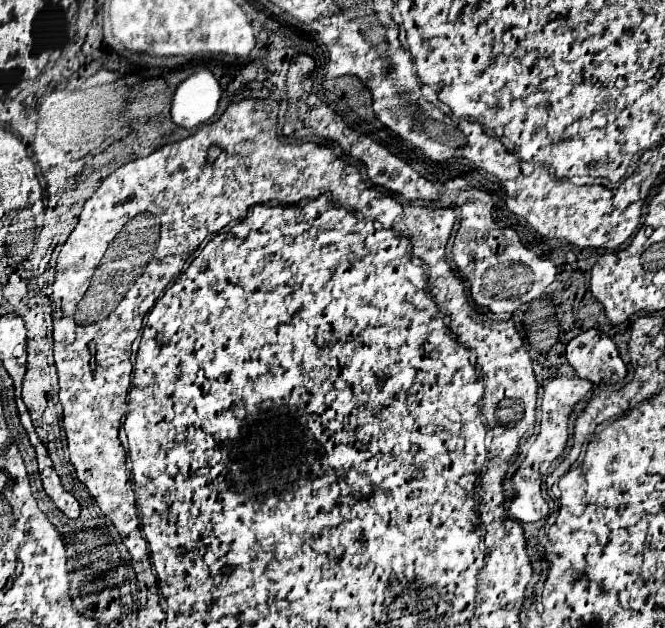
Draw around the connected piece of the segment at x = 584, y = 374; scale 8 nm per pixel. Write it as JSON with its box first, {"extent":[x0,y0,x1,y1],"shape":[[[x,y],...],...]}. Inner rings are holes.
{"extent":[566,329,626,383],"shape":[[[588,329],[566,347],[566,359],[582,379],[592,383],[616,383],[626,377],[626,365],[614,341],[598,329]]]}

